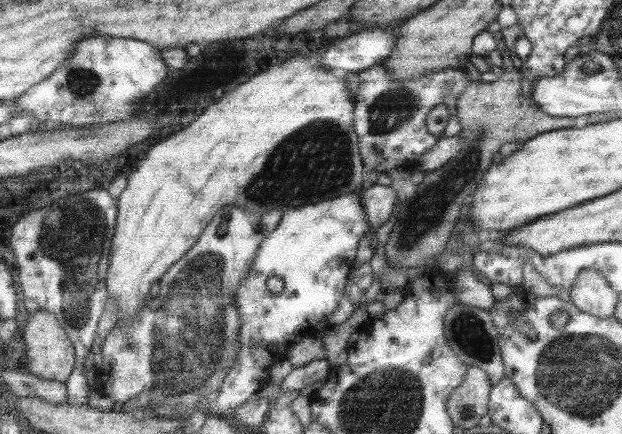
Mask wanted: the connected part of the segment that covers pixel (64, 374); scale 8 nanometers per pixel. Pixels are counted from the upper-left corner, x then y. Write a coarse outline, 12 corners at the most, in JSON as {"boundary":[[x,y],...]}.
{"boundary":[[30,315],[24,331],[28,368],[66,383],[76,346],[57,315]]}

